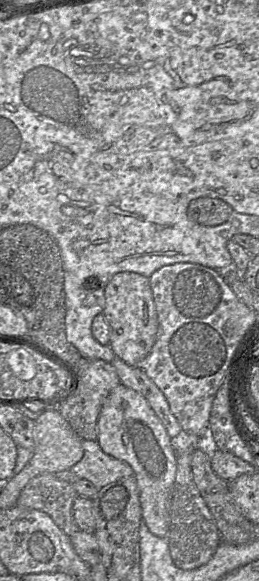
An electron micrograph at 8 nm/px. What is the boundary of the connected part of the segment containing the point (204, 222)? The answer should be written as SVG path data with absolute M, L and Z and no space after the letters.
M199 197L188 206L189 218L202 226L217 226L224 223L234 209L219 198Z

